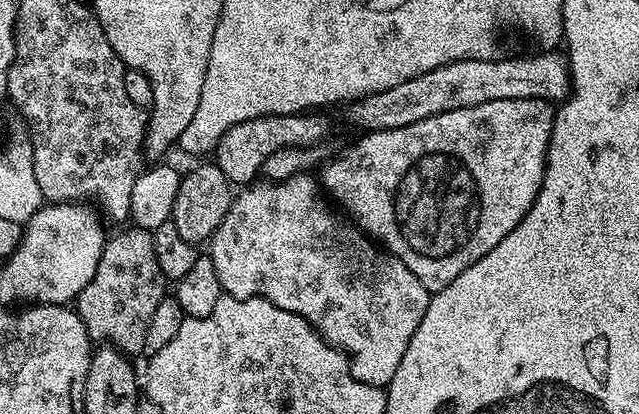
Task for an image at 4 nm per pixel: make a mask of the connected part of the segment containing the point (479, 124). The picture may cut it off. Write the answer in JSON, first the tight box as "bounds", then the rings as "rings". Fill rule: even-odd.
{"bounds":[320,99,554,293],"rings":[[[545,99],[488,101],[484,105],[472,105],[468,109],[452,109],[452,113],[440,113],[436,117],[428,117],[424,121],[416,121],[400,129],[365,132],[359,143],[352,144],[339,159],[338,156],[331,158],[330,162],[325,164],[321,172],[323,175],[320,175],[320,183],[327,196],[334,195],[333,202],[353,220],[359,231],[365,233],[373,242],[381,245],[397,259],[404,261],[404,265],[408,265],[408,269],[412,269],[412,273],[420,277],[420,285],[424,285],[426,291],[433,293],[456,281],[456,277],[464,273],[468,265],[480,261],[484,253],[496,249],[496,245],[500,245],[500,241],[504,241],[504,237],[508,237],[508,233],[512,233],[512,229],[520,225],[528,209],[532,209],[542,188],[542,178],[546,172],[546,146],[550,144],[553,128],[554,111]]]}

